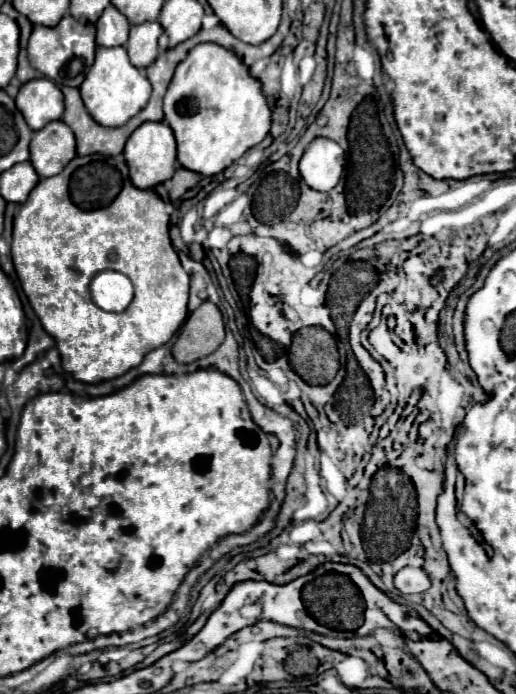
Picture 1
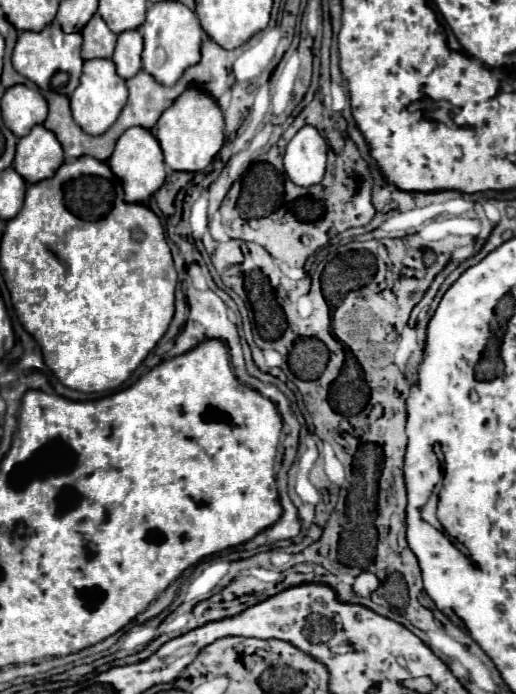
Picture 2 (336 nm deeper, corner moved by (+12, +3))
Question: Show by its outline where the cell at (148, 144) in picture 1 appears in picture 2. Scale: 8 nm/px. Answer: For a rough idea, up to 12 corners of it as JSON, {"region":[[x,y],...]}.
{"region":[[128,128],[108,160],[124,200],[146,202],[166,180],[158,140]]}

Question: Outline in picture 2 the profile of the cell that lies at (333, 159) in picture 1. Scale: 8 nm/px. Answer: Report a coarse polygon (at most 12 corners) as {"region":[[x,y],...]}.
{"region":[[314,126],[288,142],[284,172],[298,186],[318,184],[328,144]]}

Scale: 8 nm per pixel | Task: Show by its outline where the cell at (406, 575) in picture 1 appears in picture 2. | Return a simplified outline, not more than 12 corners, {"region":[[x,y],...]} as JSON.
{"region":[[362,572],[352,590],[356,596],[370,596],[380,586],[372,572]]}

